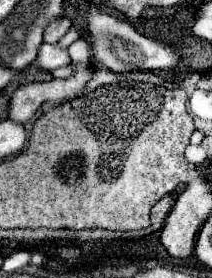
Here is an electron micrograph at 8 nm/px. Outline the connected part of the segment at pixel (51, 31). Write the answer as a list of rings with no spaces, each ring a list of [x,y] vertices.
[[[58,17],[58,19],[54,19],[54,21],[46,27],[46,31],[44,31],[44,41],[46,41],[46,43],[56,43],[56,41],[60,41],[60,39],[68,33],[68,29],[70,29],[70,19],[68,19],[68,17]]]

